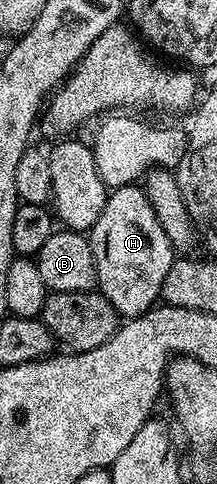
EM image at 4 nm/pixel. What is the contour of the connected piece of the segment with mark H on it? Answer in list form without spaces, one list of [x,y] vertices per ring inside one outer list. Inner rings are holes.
[[[117,185],[114,191],[112,188],[87,238],[95,257],[96,290],[111,301],[118,316],[134,319],[151,310],[161,299],[163,277],[171,269],[175,252],[144,190],[137,185]]]

